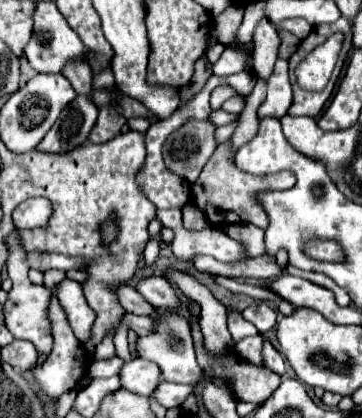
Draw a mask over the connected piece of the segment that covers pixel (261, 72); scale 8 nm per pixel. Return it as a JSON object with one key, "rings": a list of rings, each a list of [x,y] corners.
{"rings":[[[265,18],[259,22],[253,40],[255,40],[255,56],[253,56],[251,66],[253,66],[257,78],[267,80],[273,72],[275,60],[279,58],[281,38],[279,38],[277,30],[271,26],[271,22]]]}

